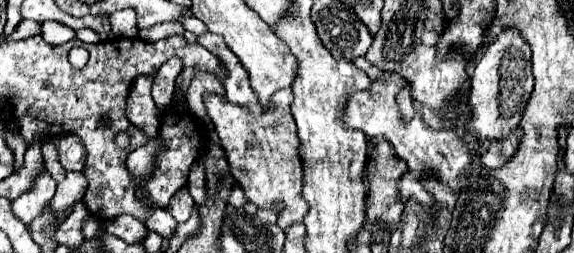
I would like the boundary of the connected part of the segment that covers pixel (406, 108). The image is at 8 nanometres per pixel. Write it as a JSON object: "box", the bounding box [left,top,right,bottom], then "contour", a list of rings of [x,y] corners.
{"box":[397,85,413,121],"contour":[[[405,85],[399,93],[397,93],[397,105],[399,105],[399,113],[403,117],[403,121],[409,121],[413,115],[413,97],[411,97],[411,85]]]}

